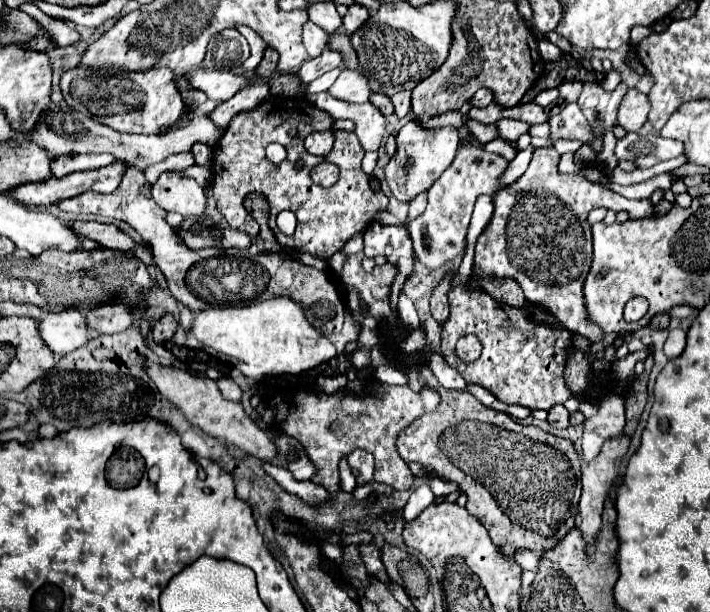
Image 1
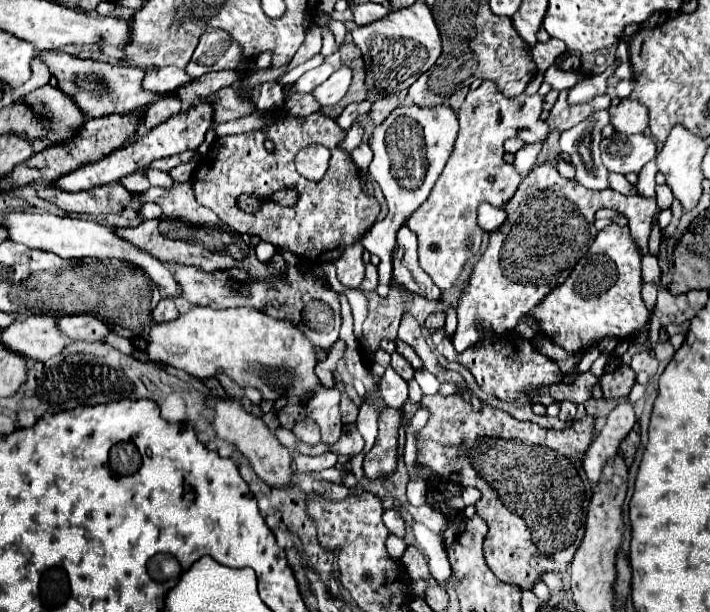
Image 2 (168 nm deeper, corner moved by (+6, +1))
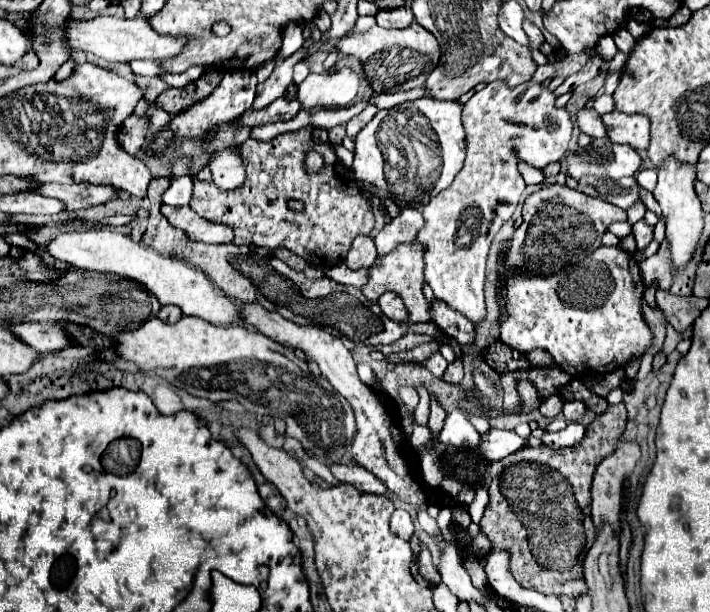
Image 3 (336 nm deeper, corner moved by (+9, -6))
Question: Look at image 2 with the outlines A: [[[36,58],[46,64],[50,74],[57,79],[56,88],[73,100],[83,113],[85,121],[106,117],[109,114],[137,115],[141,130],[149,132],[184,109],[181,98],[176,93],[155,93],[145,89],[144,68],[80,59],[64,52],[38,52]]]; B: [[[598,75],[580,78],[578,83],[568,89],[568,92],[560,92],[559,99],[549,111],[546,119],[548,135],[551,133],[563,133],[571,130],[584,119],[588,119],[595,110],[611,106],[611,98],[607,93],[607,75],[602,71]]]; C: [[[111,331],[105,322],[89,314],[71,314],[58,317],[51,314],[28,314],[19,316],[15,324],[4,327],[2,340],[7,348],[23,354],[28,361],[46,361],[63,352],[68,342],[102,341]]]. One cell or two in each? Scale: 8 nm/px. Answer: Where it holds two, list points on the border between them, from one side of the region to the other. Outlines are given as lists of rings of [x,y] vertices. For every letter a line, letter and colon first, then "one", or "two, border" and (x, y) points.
A: one
B: two, border (566, 92), (565, 97), (570, 103), (589, 103), (597, 95), (605, 94)
C: two, border (57, 317), (58, 327), (70, 341)

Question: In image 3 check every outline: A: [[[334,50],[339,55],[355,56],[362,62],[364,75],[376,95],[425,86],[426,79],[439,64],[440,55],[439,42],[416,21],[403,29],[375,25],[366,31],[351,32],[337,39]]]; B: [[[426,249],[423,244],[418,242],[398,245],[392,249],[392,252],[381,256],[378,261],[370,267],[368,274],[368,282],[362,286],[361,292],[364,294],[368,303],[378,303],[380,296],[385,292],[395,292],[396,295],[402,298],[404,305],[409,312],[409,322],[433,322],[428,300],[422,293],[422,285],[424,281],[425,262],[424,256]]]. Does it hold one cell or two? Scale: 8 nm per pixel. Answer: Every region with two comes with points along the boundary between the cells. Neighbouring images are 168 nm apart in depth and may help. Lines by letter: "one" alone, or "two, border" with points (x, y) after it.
A: one
B: one

